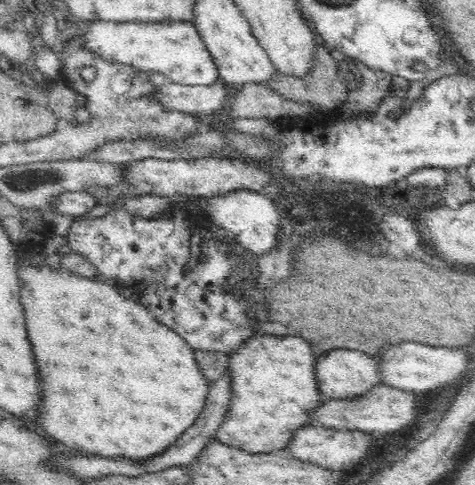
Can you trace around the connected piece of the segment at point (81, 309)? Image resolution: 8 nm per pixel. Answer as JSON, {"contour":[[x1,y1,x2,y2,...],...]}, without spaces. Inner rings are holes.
{"contour":[[21,262,18,264,18,278,21,286,21,305,23,305,23,313,25,313,27,333,29,333,29,341,33,345,35,363,37,363,39,379,41,379,41,407,38,409,40,412,36,422,42,426,49,437,53,437,59,443,75,449,77,453,99,457,115,457,116,459,119,455,123,455,123,457,131,457,131,459,141,461,141,459,147,459,147,457,157,455,163,449,167,449,183,433,183,429,193,425,193,421,199,417,199,413,203,409,203,401,209,393,211,382,200,371,196,357,194,357,195,349,178,333,175,333,175,330,169,329,155,320,140,302,121,296,116,286,105,284,101,280,77,275,62,267,53,268,47,263]]}

